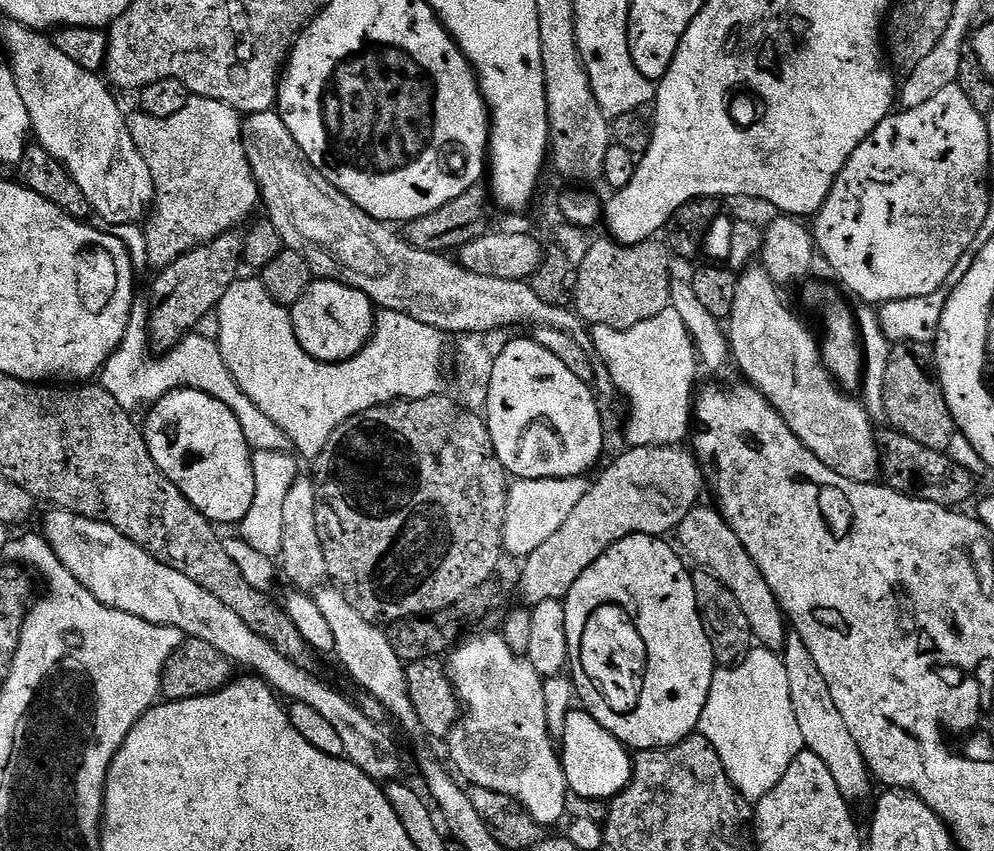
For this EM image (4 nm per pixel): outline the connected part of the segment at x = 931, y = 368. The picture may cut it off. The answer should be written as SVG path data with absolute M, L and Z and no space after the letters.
M902 342L891 345L884 402L887 423L897 432L906 434L906 438L914 438L914 442L921 446L930 446L930 450L947 452L950 440L958 429L950 414L950 406L946 406L940 378L936 375L936 357L932 344Z

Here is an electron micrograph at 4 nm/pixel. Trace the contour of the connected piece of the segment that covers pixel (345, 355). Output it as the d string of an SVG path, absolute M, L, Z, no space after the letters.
M313 279L306 294L302 294L302 298L291 305L290 311L294 334L302 350L324 364L341 364L344 360L354 358L372 336L374 305L371 298L362 294L362 290L354 290L336 280Z

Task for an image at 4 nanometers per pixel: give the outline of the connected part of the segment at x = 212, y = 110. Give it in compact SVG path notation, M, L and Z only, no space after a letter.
M189 95L186 106L182 106L182 110L178 110L178 114L174 114L171 118L154 118L139 110L133 112L133 116L131 113L127 117L130 138L134 138L134 146L138 146L138 154L142 154L146 166L150 166L150 178L154 184L154 194L156 196L150 209L150 215L143 225L143 227L145 226L144 248L148 251L148 260L153 264L153 269L159 270L170 266L178 258L182 258L182 254L186 254L190 250L194 250L198 246L202 246L206 242L218 238L224 232L231 232L237 226L240 226L236 224L242 223L255 210L256 204L258 208L258 205L261 203L260 187L256 185L256 179L250 170L250 162L246 158L246 150L242 146L242 130L240 129L242 123L241 113L234 111L230 106L226 106L222 102L214 102L214 98Z

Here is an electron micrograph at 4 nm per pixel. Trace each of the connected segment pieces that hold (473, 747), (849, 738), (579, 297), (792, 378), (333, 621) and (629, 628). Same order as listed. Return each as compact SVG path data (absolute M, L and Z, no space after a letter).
M495 631L467 640L457 643L446 660L448 678L460 697L461 705L466 709L466 714L461 715L452 727L452 733L446 737L446 744L452 751L451 763L454 768L456 763L455 771L469 785L489 788L514 798L539 824L556 824L568 808L570 793L557 741L546 724L546 697L543 694L545 677L534 670L527 655L519 656L510 650L502 636Z
M789 631L788 639L784 641L782 659L786 666L786 679L790 682L790 702L794 702L794 718L798 718L805 749L818 754L818 758L826 762L834 782L838 782L838 790L842 790L848 801L866 799L872 792L874 777L868 771L868 764L864 761L858 742L854 742L854 734L850 734L842 713L838 706L834 706L834 698L830 695L830 686L826 686L826 678L822 678L810 650L806 650L806 642L802 642L797 632Z
M611 238L603 239L589 246L576 273L574 310L585 324L630 330L630 326L662 314L662 310L669 307L674 279L674 273L668 269L667 247L655 239L641 244L618 244Z
M753 262L737 275L738 286L734 290L734 310L730 310L726 321L728 345L732 348L732 360L740 367L745 381L767 398L770 406L790 426L790 430L818 458L826 462L834 474L850 478L859 484L871 484L881 475L880 455L876 449L877 429L859 399L851 400L849 393L841 388L824 367L822 348L799 318L784 305L781 289L772 281L764 265Z
M325 586L315 593L314 599L318 610L326 618L330 631L334 634L334 646L336 647L335 659L340 659L340 664L352 675L352 680L367 695L373 696L384 707L385 713L401 724L408 732L421 731L418 714L414 710L414 702L410 702L408 683L406 682L406 664L394 654L394 646L390 646L387 631L368 620L335 586Z
M602 606L589 618L584 635L584 665L586 666L586 674L590 674L593 685L604 697L611 697L612 691L620 692L623 688L628 688L627 707L633 709L638 706L648 671L648 647L642 642L642 634L638 634L634 622L624 609L615 606Z

